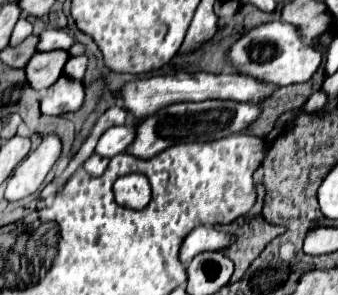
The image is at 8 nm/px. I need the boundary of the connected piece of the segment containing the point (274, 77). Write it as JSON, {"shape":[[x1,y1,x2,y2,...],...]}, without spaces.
{"shape":[[272,21,272,23,262,23,242,35,228,51,228,57,232,57,232,67,256,81,262,81,272,87,282,87,282,85,292,85,292,83,302,83,308,81,316,69,322,63,322,53,316,47,310,47,302,43,298,29,290,23,282,21]]}

